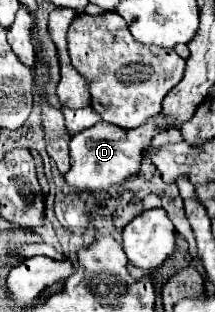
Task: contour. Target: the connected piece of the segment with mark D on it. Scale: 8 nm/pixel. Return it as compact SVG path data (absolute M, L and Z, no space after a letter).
M161 115L149 119L145 125L133 129L133 131L123 131L121 127L113 127L109 123L97 123L91 129L85 129L77 135L71 137L69 143L69 153L71 153L71 169L65 173L65 179L69 185L87 189L87 191L97 191L97 189L107 189L115 183L123 183L127 177L135 175L141 165L141 151L145 145L151 143L153 135L159 133L161 127Z

